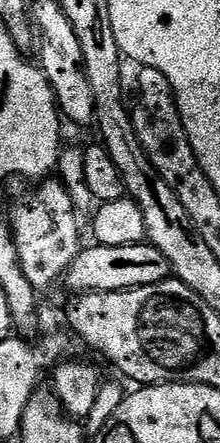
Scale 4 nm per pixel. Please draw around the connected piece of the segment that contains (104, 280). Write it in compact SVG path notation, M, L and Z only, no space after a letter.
M149 241L119 247L93 246L83 246L76 261L72 261L72 265L66 270L64 283L67 283L74 293L123 291L129 287L156 285L171 278L172 270L168 257L164 257L164 253L160 253L160 249L153 247Z

